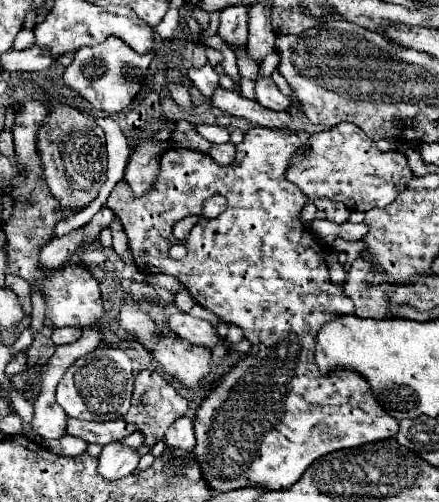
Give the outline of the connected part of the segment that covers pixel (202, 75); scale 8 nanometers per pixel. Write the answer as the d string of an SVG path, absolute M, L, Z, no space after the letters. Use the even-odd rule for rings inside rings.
M209 63L205 67L201 67L201 69L193 69L191 67L187 71L187 77L193 81L195 89L207 99L211 99L215 95L215 89L219 87L219 75Z

